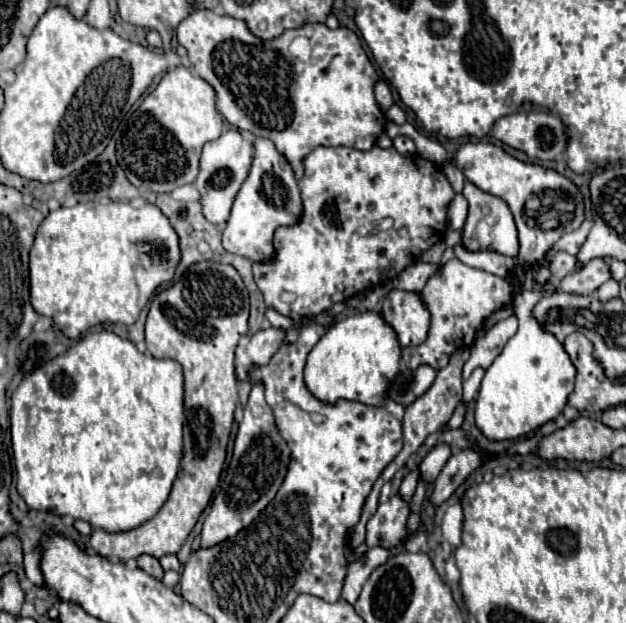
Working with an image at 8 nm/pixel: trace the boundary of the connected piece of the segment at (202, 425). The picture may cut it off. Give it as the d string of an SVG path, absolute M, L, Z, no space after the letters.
M199 262L189 268L187 280L179 280L173 288L155 296L149 308L147 324L145 324L145 342L147 350L153 358L173 358L183 366L185 372L185 416L187 422L183 426L183 456L181 456L181 470L177 482L173 482L173 490L161 510L147 520L143 526L127 532L109 534L105 530L93 530L89 536L87 548L93 548L103 558L119 558L123 562L137 558L139 554L149 554L161 558L165 554L177 554L183 542L187 540L189 532L197 524L201 512L211 500L211 494L219 482L219 474L225 462L225 448L229 440L229 432L233 426L233 412L239 403L238 380L233 368L233 356L237 347L237 340L247 334L247 318L249 318L249 294L233 266L217 264L217 262Z

